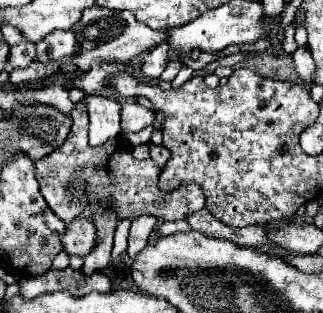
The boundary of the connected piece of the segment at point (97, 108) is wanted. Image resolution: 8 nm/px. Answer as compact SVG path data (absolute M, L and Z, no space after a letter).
M86 96L84 102L88 104L90 144L92 146L102 146L106 144L106 140L122 134L118 102L110 98L102 98L102 96Z

